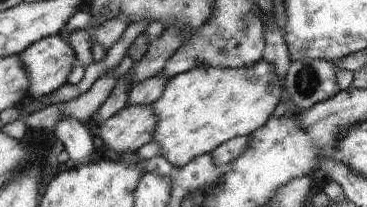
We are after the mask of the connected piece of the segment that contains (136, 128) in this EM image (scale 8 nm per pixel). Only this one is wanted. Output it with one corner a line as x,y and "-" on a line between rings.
128,105
95,130
99,149
113,150
121,156
137,153
155,136
159,120
151,105

